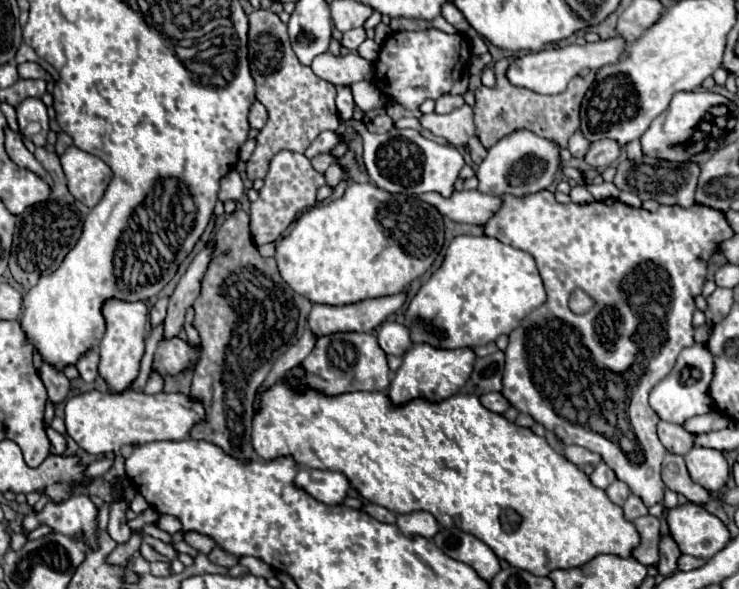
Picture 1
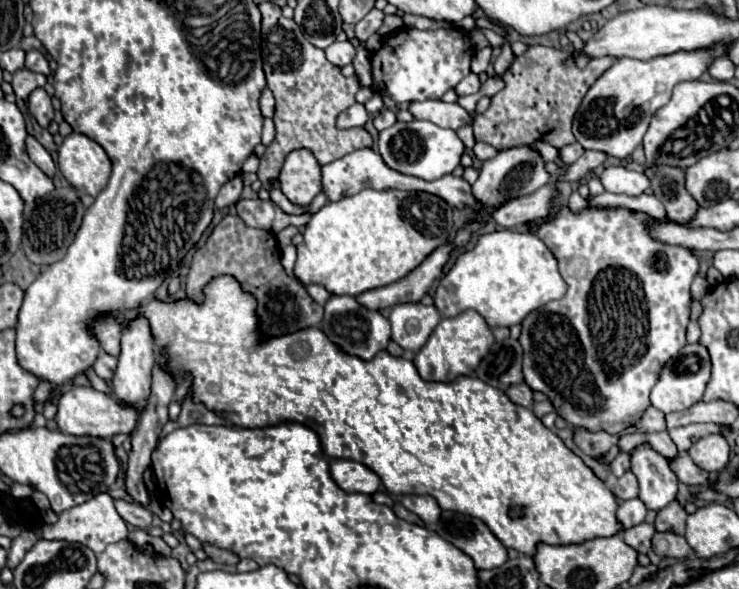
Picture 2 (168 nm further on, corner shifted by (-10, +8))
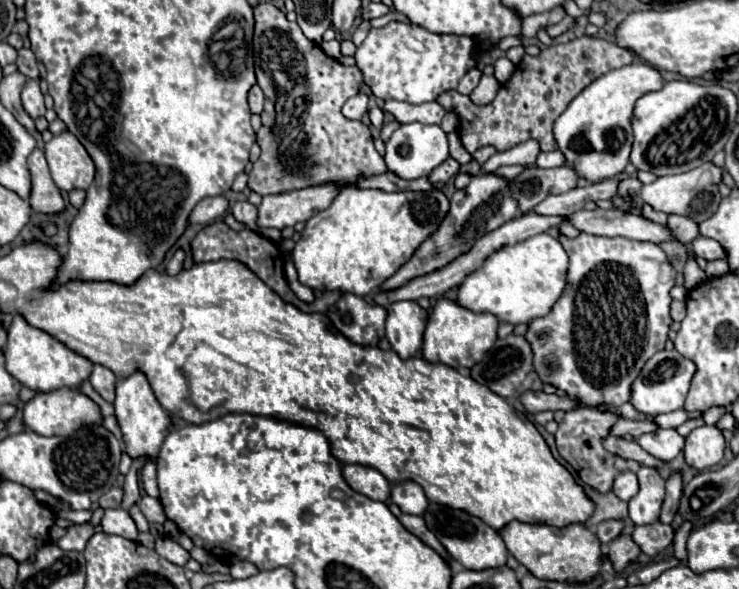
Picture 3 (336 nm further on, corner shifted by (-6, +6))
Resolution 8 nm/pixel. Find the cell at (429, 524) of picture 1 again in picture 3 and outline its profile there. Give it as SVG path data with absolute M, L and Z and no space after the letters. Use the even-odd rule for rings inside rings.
M414 481L396 483L392 487L392 501L400 507L402 513L410 513L410 515L422 515L428 507L428 499L422 487Z

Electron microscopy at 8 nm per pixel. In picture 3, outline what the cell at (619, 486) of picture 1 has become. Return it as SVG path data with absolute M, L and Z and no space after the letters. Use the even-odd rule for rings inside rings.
M618 473L616 479L614 479L614 487L612 487L614 495L620 497L622 501L628 501L632 499L636 493L638 493L638 479L636 479L636 473Z

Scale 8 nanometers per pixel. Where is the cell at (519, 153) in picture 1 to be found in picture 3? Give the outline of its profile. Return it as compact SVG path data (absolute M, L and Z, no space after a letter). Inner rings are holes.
M490 173L472 177L470 185L462 191L456 191L450 199L450 211L440 223L440 227L414 251L408 263L404 263L392 277L388 277L380 289L384 287L402 287L414 277L428 275L444 265L448 265L452 259L456 259L462 253L468 253L476 239L480 239L484 233L494 231L496 227L504 225L508 219L514 219L518 215L516 203L508 199L508 181L504 177L496 177Z

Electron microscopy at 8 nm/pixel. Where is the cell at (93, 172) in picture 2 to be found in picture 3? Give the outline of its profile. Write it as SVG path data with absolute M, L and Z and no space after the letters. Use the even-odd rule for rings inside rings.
M70 131L54 135L44 145L44 155L50 175L60 189L88 189L94 179L94 163L82 143Z

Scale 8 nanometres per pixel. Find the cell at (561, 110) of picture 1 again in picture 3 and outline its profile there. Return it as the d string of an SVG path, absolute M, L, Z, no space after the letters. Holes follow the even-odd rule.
M584 35L562 45L552 45L536 57L524 55L520 65L516 65L514 75L502 83L496 99L488 105L474 105L470 97L460 95L458 91L446 91L436 101L446 111L458 115L456 133L460 135L464 149L470 153L486 145L496 147L496 151L508 151L528 139L536 139L540 143L540 151L554 151L552 123L568 107L568 103L594 79L612 69L630 65L632 61L632 51L606 39Z

